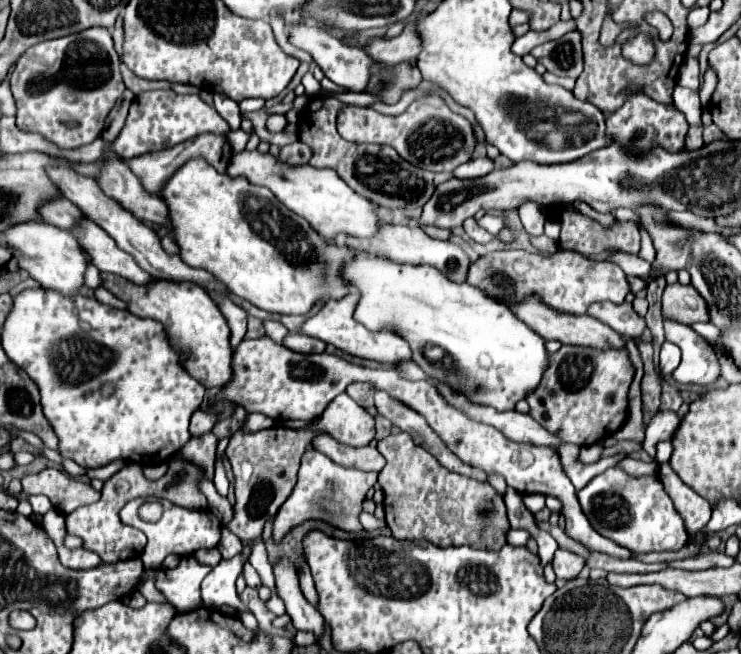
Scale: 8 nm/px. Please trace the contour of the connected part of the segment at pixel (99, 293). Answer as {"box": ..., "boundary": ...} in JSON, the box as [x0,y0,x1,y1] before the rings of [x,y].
{"box":[96,288,126,310],"boundary":[[[98,288],[96,290],[96,300],[100,300],[102,304],[106,306],[112,306],[112,308],[118,308],[118,310],[126,310],[126,304],[122,300],[118,300],[110,290],[106,288]]]}

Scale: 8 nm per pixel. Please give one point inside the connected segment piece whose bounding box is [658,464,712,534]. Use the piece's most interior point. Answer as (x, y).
(696, 511)

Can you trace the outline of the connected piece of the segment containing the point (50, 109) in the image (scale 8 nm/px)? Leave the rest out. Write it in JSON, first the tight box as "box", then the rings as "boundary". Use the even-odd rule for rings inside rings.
{"box":[10,26,126,150],"boundary":[[[100,26],[36,44],[18,58],[10,86],[18,108],[16,126],[24,132],[44,136],[62,150],[94,142],[102,134],[106,116],[118,102],[118,96],[126,90],[112,36]],[[68,94],[74,94],[76,100],[70,102]],[[68,122],[76,122],[76,126],[70,128],[66,126]]]}

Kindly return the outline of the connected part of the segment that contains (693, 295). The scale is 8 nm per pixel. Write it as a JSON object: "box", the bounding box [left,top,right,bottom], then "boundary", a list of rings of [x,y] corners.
{"box":[662,282,708,324],"boundary":[[[680,282],[666,286],[662,296],[662,312],[672,320],[682,320],[682,324],[708,322],[706,302],[698,296],[694,286],[682,286]]]}

